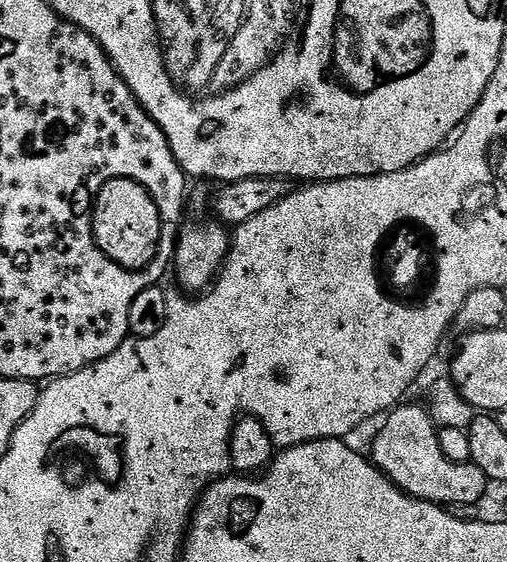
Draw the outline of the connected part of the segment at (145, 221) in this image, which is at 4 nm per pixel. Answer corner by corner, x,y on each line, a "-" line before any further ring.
112,179
105,183
93,206
93,239
97,248
120,267
142,271
155,258
161,240
162,221
157,200
140,183

